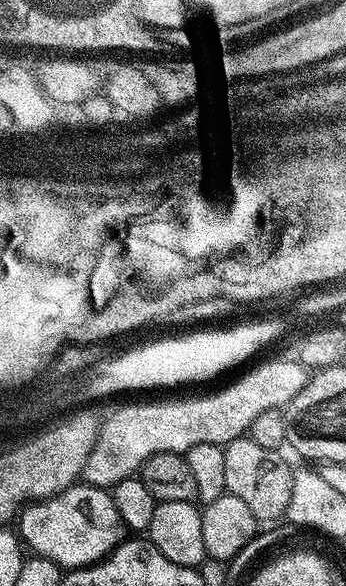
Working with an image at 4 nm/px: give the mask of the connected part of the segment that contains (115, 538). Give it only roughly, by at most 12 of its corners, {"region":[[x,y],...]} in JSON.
{"region":[[77,483],[18,513],[18,536],[85,569],[126,530],[107,488]]}

